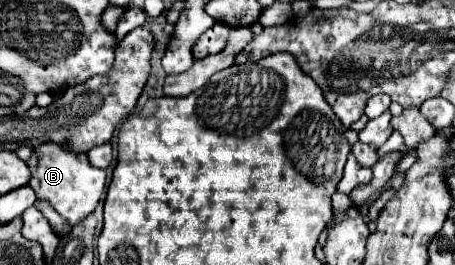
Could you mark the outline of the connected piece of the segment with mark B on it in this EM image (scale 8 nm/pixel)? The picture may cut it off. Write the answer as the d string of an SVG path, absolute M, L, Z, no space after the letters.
M38 145L28 159L28 165L32 169L30 187L34 189L36 197L40 201L48 201L70 225L78 225L82 219L86 219L90 213L94 213L106 181L106 171L92 169L88 165L88 157L80 153L68 153L60 149L58 145Z

